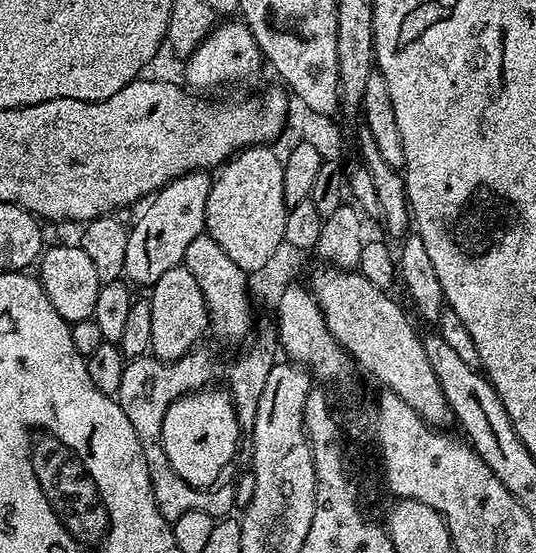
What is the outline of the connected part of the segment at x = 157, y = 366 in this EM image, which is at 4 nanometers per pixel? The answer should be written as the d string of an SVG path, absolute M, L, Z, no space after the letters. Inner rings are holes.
M200 349L186 353L178 361L158 361L152 355L126 360L123 379L119 382L119 391L115 394L119 407L123 407L123 415L131 419L131 427L135 427L135 435L139 435L139 443L147 459L147 471L155 503L163 519L170 523L187 511L207 511L207 515L214 519L225 519L232 514L229 512L234 512L235 509L232 484L220 486L221 497L216 497L212 488L191 487L180 473L173 470L161 446L161 428L163 415L167 415L167 407L171 407L171 403L175 403L180 397L185 397L212 382L209 380L213 377L213 357L207 350Z

